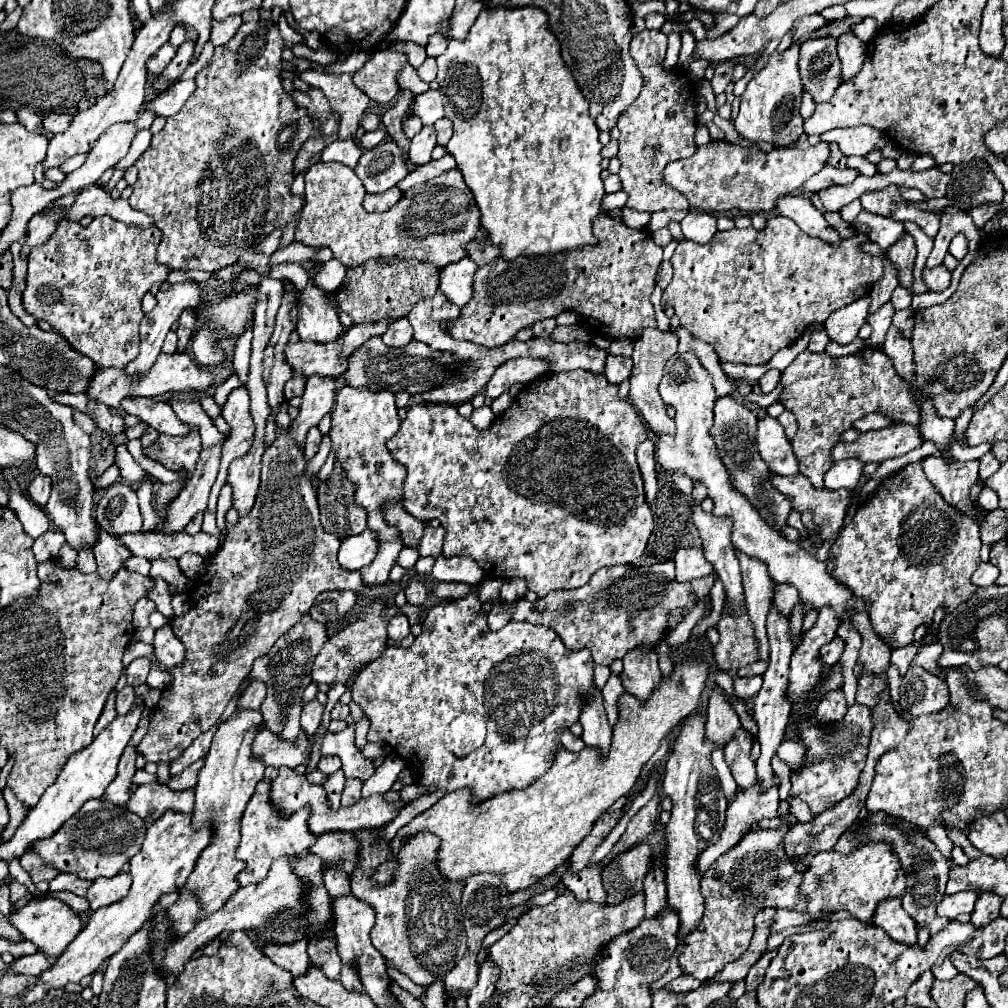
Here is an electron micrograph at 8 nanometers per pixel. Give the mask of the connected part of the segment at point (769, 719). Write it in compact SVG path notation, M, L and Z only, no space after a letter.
M770 608L768 614L768 622L766 622L766 630L768 630L768 640L770 640L770 660L768 660L768 670L764 672L764 684L758 692L758 696L754 698L754 720L758 724L758 744L760 744L760 758L756 760L756 774L760 782L772 782L772 764L770 760L776 754L776 748L782 742L788 718L790 718L790 704L784 702L784 694L786 694L786 684L788 684L788 662L792 656L792 642L788 636L788 618L780 616L774 608Z

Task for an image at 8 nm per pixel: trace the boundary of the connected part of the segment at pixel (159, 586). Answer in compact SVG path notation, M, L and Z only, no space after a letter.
M156 578L156 588L148 594L148 598L156 604L156 610L162 612L166 618L174 618L174 610L170 606L170 592L168 592L168 584L162 578Z

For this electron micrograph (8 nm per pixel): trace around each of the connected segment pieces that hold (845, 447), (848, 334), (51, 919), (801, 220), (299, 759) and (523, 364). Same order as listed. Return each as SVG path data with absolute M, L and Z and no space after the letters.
M898 422L882 430L864 432L856 442L840 442L832 448L832 460L838 462L844 458L858 458L862 462L884 462L888 458L904 456L922 444L924 438L916 426Z
M864 296L864 298L858 298L854 300L852 304L832 312L828 316L828 320L824 322L826 326L826 334L832 342L838 342L838 344L850 344L856 336L858 336L858 330L864 326L866 322L866 316L868 316L868 306L870 306L870 298Z
M44 898L44 900L30 900L26 906L22 906L18 912L10 914L10 924L28 940L32 940L38 950L46 956L60 956L66 946L78 936L78 932L82 930L82 922L80 918L70 910L68 904L64 904L58 898Z
M788 194L780 198L780 202L776 202L776 212L794 220L800 226L800 230L804 230L810 236L818 236L830 244L836 244L840 240L838 232L826 222L824 214L818 208L814 208L806 196Z
M264 728L254 738L252 754L254 758L260 758L264 766L296 768L298 764L304 766L308 764L314 746L316 746L314 736L308 736L304 730L300 732L300 738L296 738L296 742L288 742L280 738L276 732Z
M516 358L516 360L508 360L506 364L502 364L494 376L490 378L490 382L486 384L486 396L496 400L500 394L508 392L516 382L532 382L534 378L542 376L548 372L548 362L540 362L534 358Z

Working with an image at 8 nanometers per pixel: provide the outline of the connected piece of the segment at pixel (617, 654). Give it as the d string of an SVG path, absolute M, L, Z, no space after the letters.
M658 562L648 566L612 566L600 568L586 586L578 590L556 590L548 592L544 598L536 602L528 602L524 598L516 602L506 602L500 598L500 578L486 578L478 586L462 584L462 582L434 582L430 592L438 600L460 600L468 594L476 592L480 602L490 602L494 606L504 606L512 614L512 622L530 622L544 624L554 628L554 632L562 638L564 646L570 650L588 648L596 664L610 666L616 658L624 658L636 646L652 646L656 648L664 634L668 632L668 618L672 610L682 608L684 616L692 612L696 606L696 596L692 594L692 586L688 582L676 582L674 562Z

